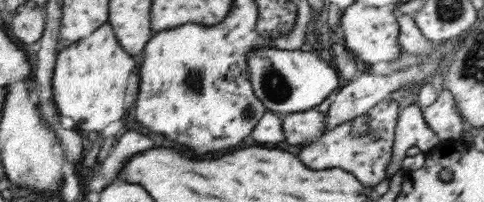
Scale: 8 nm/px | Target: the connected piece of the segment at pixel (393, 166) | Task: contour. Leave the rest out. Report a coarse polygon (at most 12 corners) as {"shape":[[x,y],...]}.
{"shape":[[408,100],[395,127],[387,179],[409,147],[422,153],[440,139],[425,122],[422,107]]}

